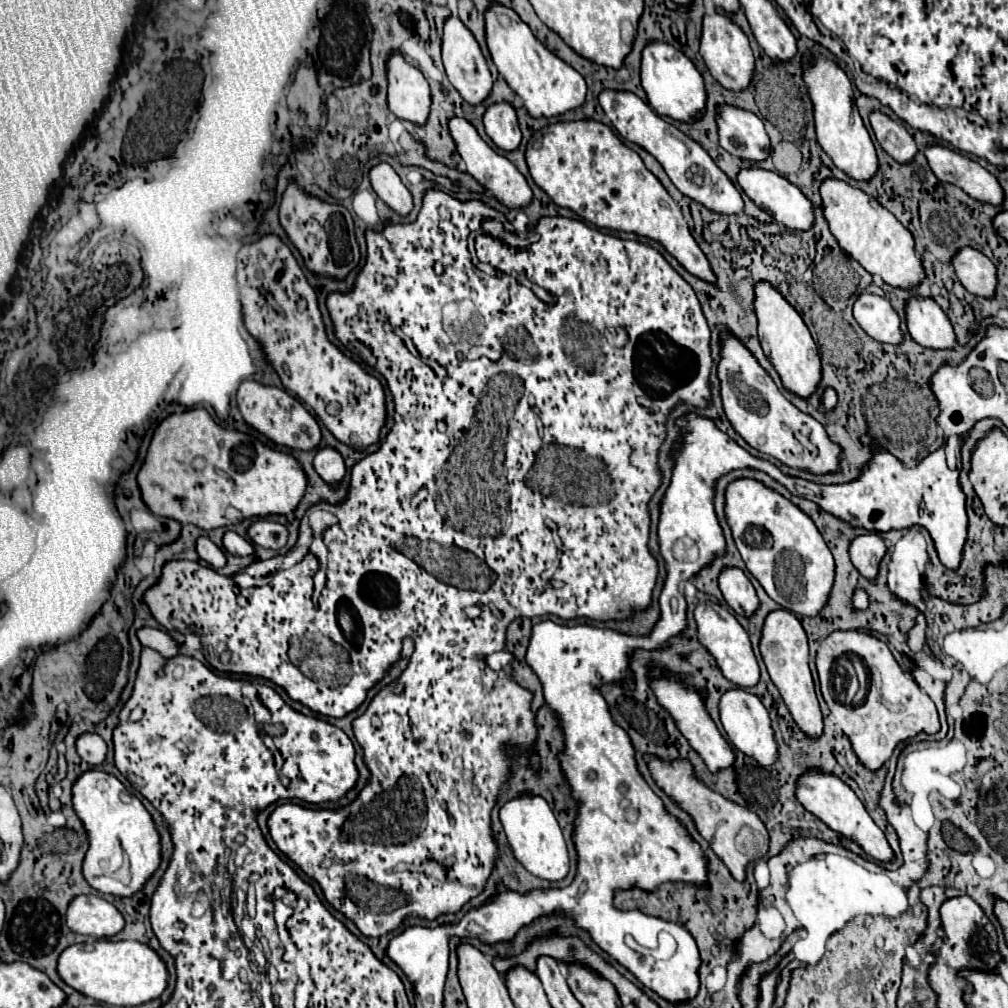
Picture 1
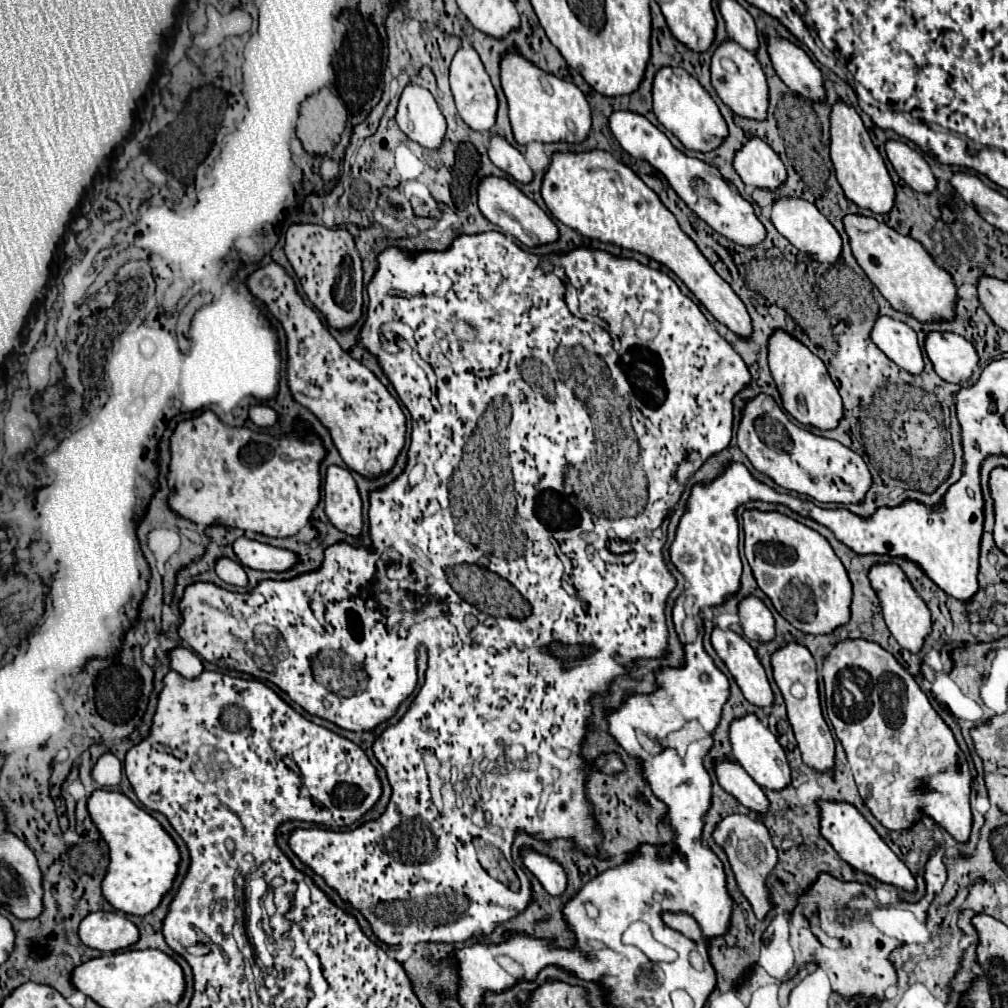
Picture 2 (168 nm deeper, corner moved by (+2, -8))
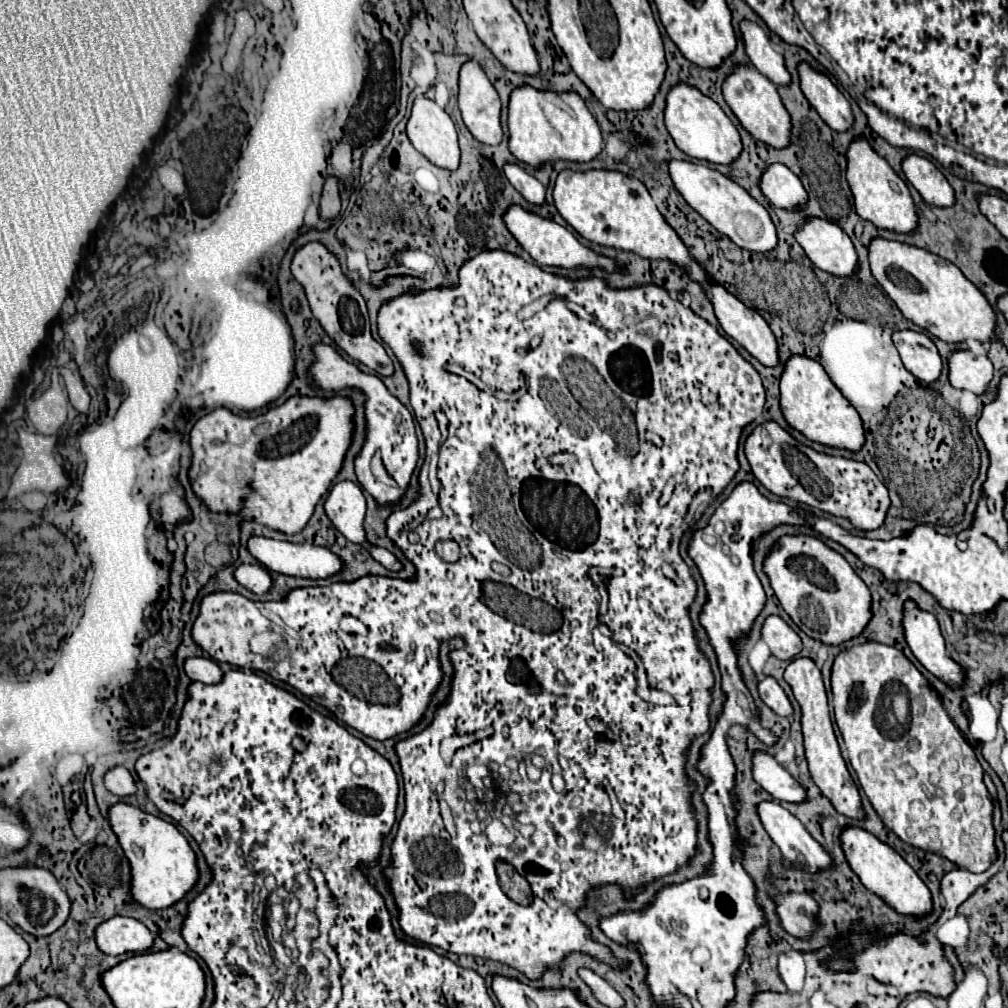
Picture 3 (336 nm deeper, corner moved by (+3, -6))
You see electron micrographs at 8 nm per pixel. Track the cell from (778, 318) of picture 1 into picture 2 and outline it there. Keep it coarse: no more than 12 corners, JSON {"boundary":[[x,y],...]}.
{"boundary":[[783,330],[769,368],[787,414],[817,430],[843,420],[823,360]]}

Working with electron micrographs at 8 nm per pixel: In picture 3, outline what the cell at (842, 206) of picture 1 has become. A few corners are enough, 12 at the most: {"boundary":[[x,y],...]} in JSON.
{"boundary":[[880,236],[872,276],[944,342],[994,338],[992,306],[952,262]]}

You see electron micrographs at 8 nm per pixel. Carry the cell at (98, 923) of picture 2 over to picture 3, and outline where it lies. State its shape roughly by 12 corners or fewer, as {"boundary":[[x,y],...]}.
{"boundary":[[128,916],[96,926],[104,954],[144,952],[152,932]]}

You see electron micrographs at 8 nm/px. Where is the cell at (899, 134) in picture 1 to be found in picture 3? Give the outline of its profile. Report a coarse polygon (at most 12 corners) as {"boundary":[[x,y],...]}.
{"boundary":[[910,154],[902,172],[932,206],[952,206],[944,174],[924,156]]}

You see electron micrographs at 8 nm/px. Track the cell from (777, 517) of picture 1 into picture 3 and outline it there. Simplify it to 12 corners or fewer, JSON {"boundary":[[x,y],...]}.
{"boundary":[[786,534],[764,558],[792,622],[842,644],[870,590],[822,540]]}

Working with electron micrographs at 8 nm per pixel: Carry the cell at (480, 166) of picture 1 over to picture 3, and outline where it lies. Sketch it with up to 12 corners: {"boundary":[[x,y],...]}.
{"boundary":[[522,206],[502,214],[518,244],[544,266],[614,262],[570,230]]}

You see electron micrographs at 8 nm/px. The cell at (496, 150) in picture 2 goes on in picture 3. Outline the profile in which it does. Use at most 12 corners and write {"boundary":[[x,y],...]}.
{"boundary":[[504,164],[508,182],[532,204],[544,202],[544,186],[520,164]]}

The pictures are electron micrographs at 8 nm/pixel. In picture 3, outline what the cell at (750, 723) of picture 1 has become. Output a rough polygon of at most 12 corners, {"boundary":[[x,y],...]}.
{"boundary":[[754,750],[752,776],[778,802],[804,788],[768,752]]}

